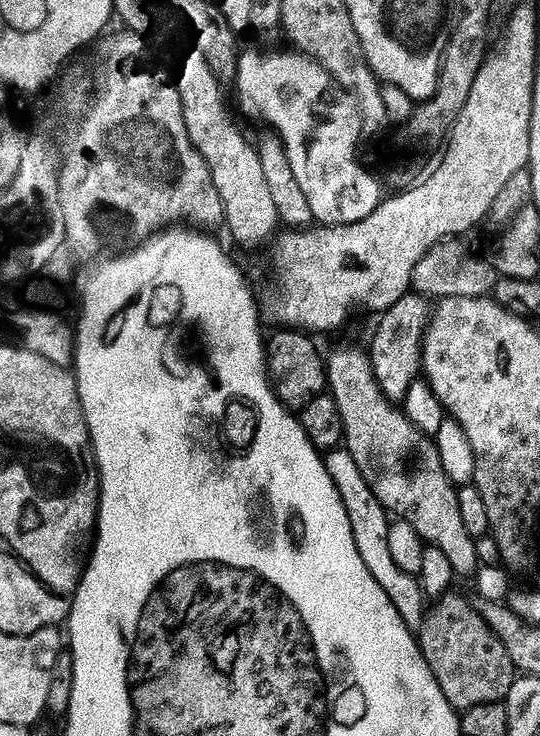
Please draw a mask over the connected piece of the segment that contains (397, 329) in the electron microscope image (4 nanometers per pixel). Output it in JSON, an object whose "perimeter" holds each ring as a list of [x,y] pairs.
{"perimeter":[[[405,294],[390,307],[384,309],[376,330],[372,336],[368,353],[375,380],[388,400],[403,401],[405,392],[419,371],[420,342],[423,339],[423,328],[426,323],[425,297],[419,294]]]}

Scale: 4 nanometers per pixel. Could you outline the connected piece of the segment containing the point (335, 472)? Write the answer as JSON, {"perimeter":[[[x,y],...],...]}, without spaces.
{"perimeter":[[[337,446],[329,451],[325,451],[322,456],[324,465],[328,468],[330,478],[334,486],[340,491],[340,501],[344,504],[344,509],[350,522],[350,530],[354,538],[354,546],[374,582],[382,586],[386,598],[398,610],[402,622],[406,627],[416,630],[424,623],[426,615],[426,597],[420,588],[420,581],[413,573],[406,572],[394,562],[390,555],[390,546],[386,543],[386,534],[390,523],[389,513],[380,505],[378,498],[370,490],[370,486],[362,478],[358,466],[352,461],[352,456],[348,453],[347,447]]]}

